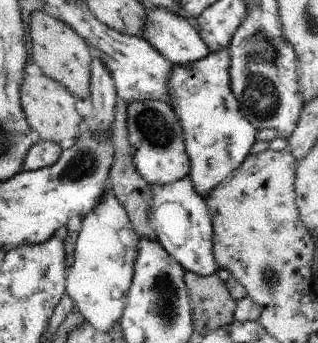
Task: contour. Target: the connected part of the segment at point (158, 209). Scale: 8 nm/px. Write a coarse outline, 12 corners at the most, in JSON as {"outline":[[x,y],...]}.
{"outline":[[189,175],[155,185],[151,224],[185,272],[221,273]]}

